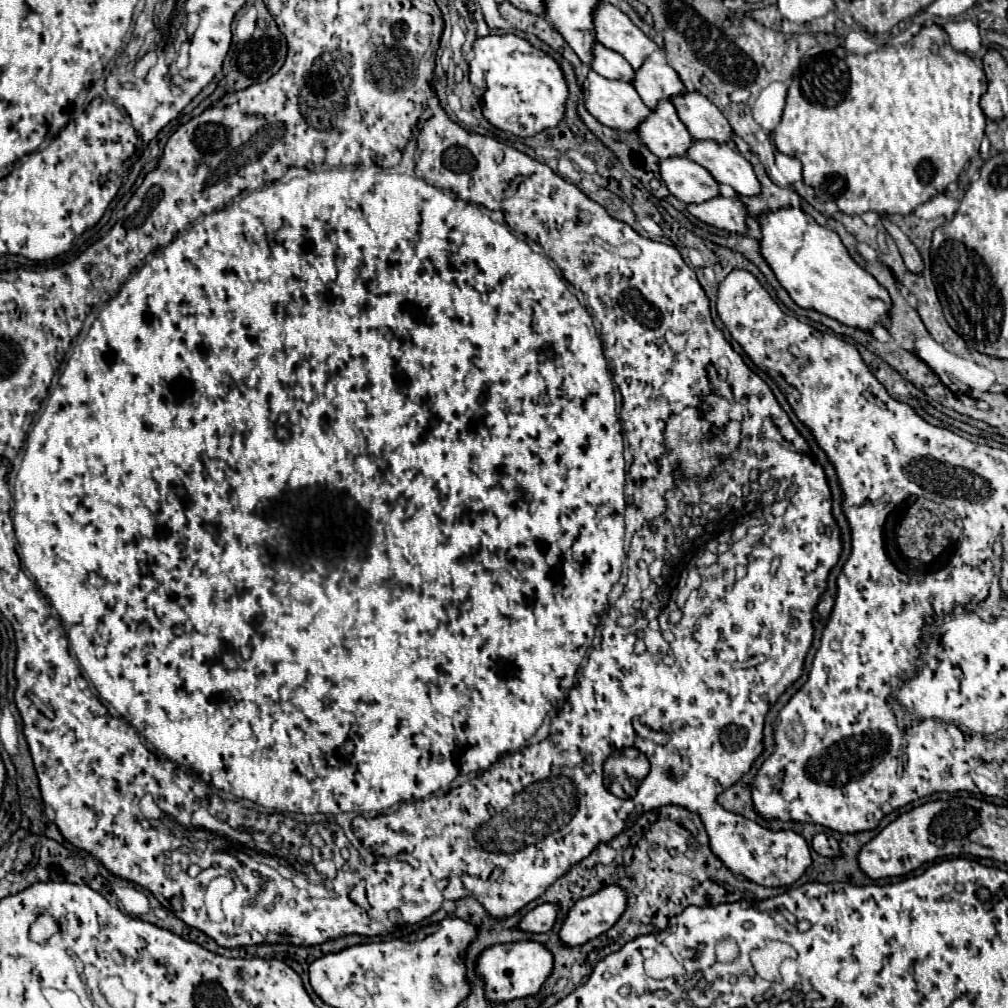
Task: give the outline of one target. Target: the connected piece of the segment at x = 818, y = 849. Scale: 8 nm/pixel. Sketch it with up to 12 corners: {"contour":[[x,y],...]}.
{"contour":[[827,833],[813,837],[815,853],[823,857],[841,855],[837,841]]}

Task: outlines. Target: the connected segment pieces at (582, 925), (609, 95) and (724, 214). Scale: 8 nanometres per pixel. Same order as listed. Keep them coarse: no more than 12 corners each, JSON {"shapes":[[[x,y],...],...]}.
{"shapes":[[[617,885],[579,899],[559,939],[575,947],[619,921],[627,895]],[[589,71],[585,109],[603,125],[635,131],[649,113],[633,85]],[[713,197],[687,203],[699,221],[729,233],[745,229],[739,201]]]}

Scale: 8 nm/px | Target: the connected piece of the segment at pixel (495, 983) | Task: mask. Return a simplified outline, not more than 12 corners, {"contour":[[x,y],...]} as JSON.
{"contour":[[537,941],[495,945],[475,961],[485,1001],[535,995],[553,969]]}

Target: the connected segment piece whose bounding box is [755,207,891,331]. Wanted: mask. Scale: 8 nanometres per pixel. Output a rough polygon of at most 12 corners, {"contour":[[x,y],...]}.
{"contour":[[799,207],[763,211],[761,257],[799,307],[865,331],[889,293]]}

